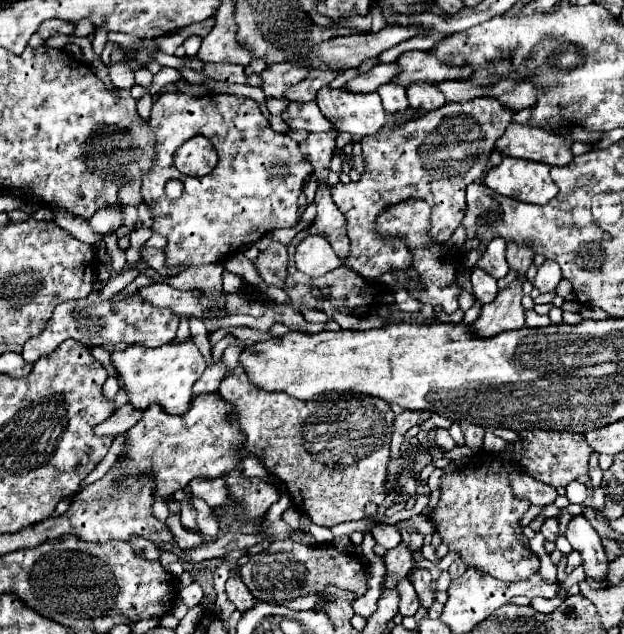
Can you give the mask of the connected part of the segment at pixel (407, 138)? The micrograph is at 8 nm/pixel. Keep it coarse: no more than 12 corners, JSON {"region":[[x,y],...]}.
{"region":[[484,95],[362,139],[358,183],[330,189],[344,263],[372,281],[410,251],[374,215],[430,203],[434,239],[466,215],[512,109]]}

